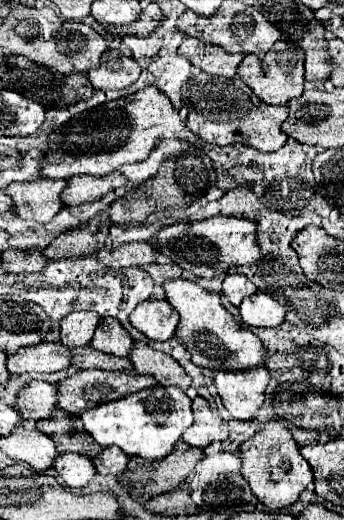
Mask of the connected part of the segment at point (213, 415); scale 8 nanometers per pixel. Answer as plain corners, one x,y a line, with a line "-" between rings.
201,396
192,401
192,408
201,410
193,410
195,422
181,436
183,442
193,448
203,448
215,440
225,440
229,436
229,424
221,420
221,416
206,405
207,401

